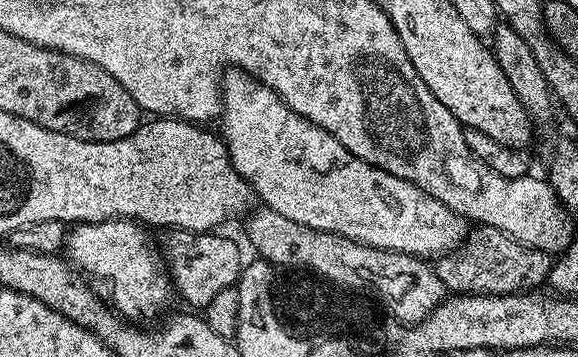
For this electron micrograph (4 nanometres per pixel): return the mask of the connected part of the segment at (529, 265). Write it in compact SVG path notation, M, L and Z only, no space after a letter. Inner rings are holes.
M477 225L470 228L459 248L436 258L435 268L450 294L507 295L540 290L548 282L549 272L554 264L554 258L550 254L535 247L527 247L495 227Z

